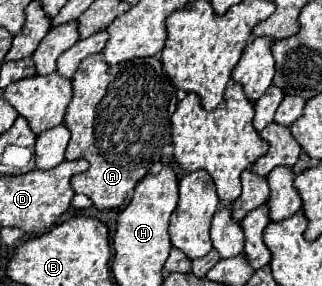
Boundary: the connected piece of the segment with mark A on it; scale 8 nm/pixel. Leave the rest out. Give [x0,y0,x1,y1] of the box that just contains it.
[64,54,176,210]

